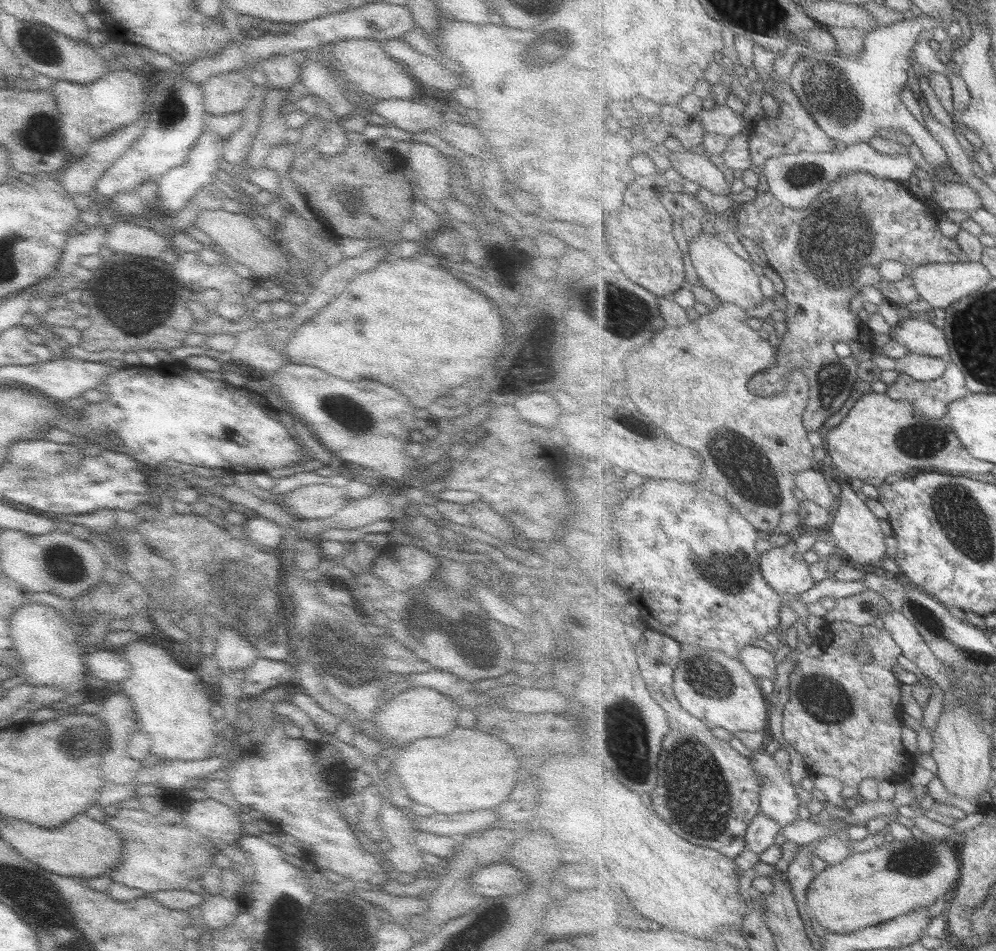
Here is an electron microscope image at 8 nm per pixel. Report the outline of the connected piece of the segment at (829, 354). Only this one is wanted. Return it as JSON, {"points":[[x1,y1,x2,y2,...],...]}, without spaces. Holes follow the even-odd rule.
{"points":[[852,171,842,173,831,185,816,197,812,206,800,210,788,208,776,198,769,189,767,181,762,180,762,186,757,191,756,200,752,203,741,203,734,212,726,212,729,219,736,225,738,231,758,247,762,247,769,257,772,266,785,280,785,298,787,299,786,324,787,331,781,339,778,348,777,364,768,371,759,372,753,376,750,390,756,396,772,396,780,394,785,389,787,376,796,369,804,369,810,377,812,392,809,407,805,412,805,425,810,432,818,432,824,424,838,414,844,404,852,398,854,384,860,382,860,363,856,358,864,352,873,352,873,331,869,323,862,321,858,311,854,311,854,297,862,293,866,286,880,290,886,299,897,305,905,306,922,300,917,290,914,277,905,277,899,282,888,282,880,274,880,266,886,260,894,260,916,270,926,264,970,262,970,256,962,250,954,237,946,238,942,234,940,222,936,220,933,210,906,187,903,182,882,178,868,171],[836,344,848,344,853,354,848,358,840,358,836,353]]}

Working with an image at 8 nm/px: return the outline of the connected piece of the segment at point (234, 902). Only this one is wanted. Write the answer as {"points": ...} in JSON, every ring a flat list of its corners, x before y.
{"points":[[218,894,206,895,199,906,206,925,215,930,232,924,239,913,240,899,231,899]]}

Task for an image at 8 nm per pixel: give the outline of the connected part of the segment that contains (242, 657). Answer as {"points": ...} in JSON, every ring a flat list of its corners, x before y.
{"points":[[222,626,216,641,215,657,222,672,248,668,259,657,258,649,236,627]]}

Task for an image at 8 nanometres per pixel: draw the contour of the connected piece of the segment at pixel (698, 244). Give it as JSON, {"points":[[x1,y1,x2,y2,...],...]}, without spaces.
{"points":[[704,230,698,238,690,242,689,248,689,254,702,284,716,293,723,302,737,304,740,308,751,312,769,299,764,296,764,290,760,286,760,276,754,272,752,263,742,258,728,244,720,241,714,231]]}

